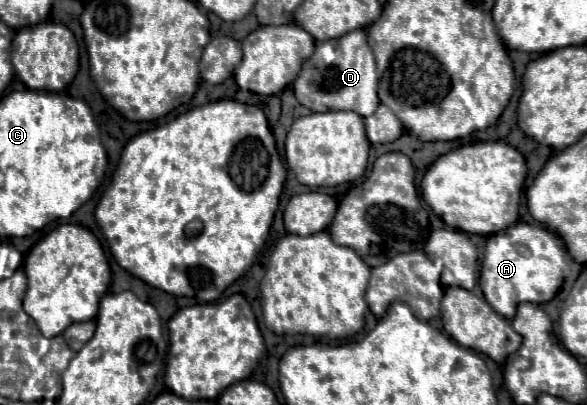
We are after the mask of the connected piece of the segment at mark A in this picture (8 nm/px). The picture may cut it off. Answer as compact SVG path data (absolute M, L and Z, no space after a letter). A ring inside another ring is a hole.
M516 223L505 231L487 237L480 287L490 307L498 315L512 319L516 313L516 303L550 301L564 283L564 267L564 251L558 243L558 237L552 231L528 223Z

